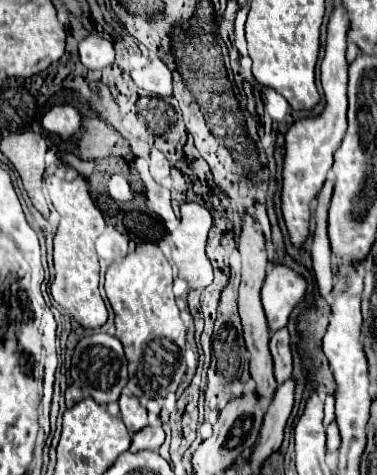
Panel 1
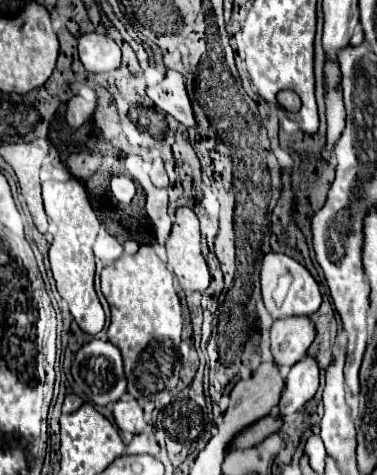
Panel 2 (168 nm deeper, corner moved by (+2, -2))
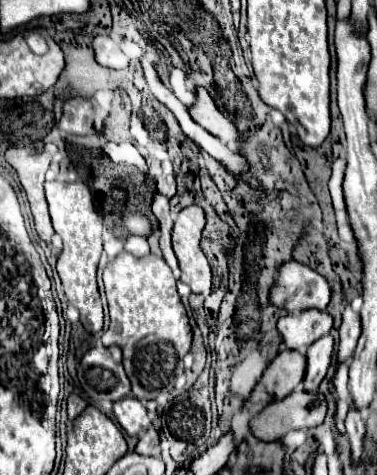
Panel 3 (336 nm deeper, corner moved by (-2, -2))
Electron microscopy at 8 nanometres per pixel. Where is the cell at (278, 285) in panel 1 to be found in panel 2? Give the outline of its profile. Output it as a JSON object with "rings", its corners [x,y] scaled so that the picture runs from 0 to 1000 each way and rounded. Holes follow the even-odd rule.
{"rings":[[[711,533],[695,545],[695,571],[690,571],[690,600],[695,600],[695,629],[706,642],[706,655],[716,659],[721,672],[748,672],[748,667],[780,667],[780,663],[828,663],[844,655],[854,638],[849,604],[838,587],[822,579],[822,571],[780,549],[764,537],[748,533]],[[753,583],[775,583],[775,592],[759,592]]]}

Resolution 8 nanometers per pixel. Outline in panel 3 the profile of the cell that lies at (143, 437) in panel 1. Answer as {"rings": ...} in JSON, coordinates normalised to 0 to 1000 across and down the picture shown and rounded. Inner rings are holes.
{"rings":[[[398,899],[387,912],[371,916],[366,937],[361,937],[361,954],[366,958],[424,962],[424,928],[419,928],[419,912],[414,912],[408,899]]]}

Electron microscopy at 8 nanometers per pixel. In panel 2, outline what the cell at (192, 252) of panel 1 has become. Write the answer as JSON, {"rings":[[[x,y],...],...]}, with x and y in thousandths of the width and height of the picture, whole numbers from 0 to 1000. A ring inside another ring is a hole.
{"rings":[[[504,436],[467,444],[446,512],[446,558],[483,596],[488,613],[546,613],[557,600],[552,558],[531,533],[531,474]]]}

